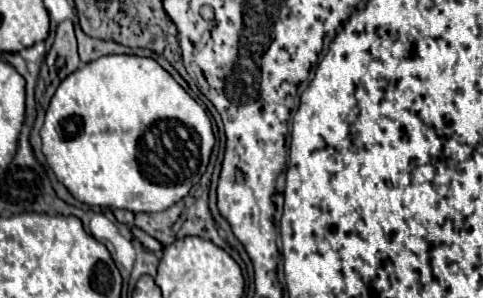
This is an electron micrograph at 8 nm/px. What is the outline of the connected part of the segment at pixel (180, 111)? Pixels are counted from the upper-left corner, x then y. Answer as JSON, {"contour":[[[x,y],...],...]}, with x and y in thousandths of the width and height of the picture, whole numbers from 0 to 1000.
{"contour":[[[224,181],[211,188],[195,208],[174,215],[170,228],[161,228],[153,248],[141,248],[124,289],[116,295],[99,376],[95,376],[95,403],[91,423],[83,436],[83,463],[87,463],[87,510],[95,523],[99,557],[112,570],[120,611],[128,611],[145,651],[186,691],[224,691],[224,698],[261,698],[282,711],[331,711],[352,698],[360,678],[369,678],[373,664],[381,664],[389,651],[389,638],[398,631],[398,617],[406,617],[435,537],[435,510],[443,490],[443,450],[439,450],[439,416],[435,396],[427,383],[427,369],[319,201],[319,195],[302,195],[302,188],[282,188],[282,181]]]}

